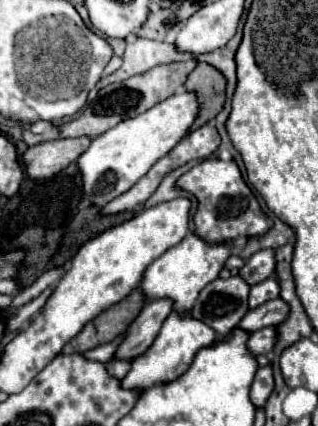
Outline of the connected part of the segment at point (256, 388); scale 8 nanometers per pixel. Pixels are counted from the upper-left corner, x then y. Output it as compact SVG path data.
M271 366L259 368L251 386L251 402L255 406L265 406L271 392L273 392L273 368Z

